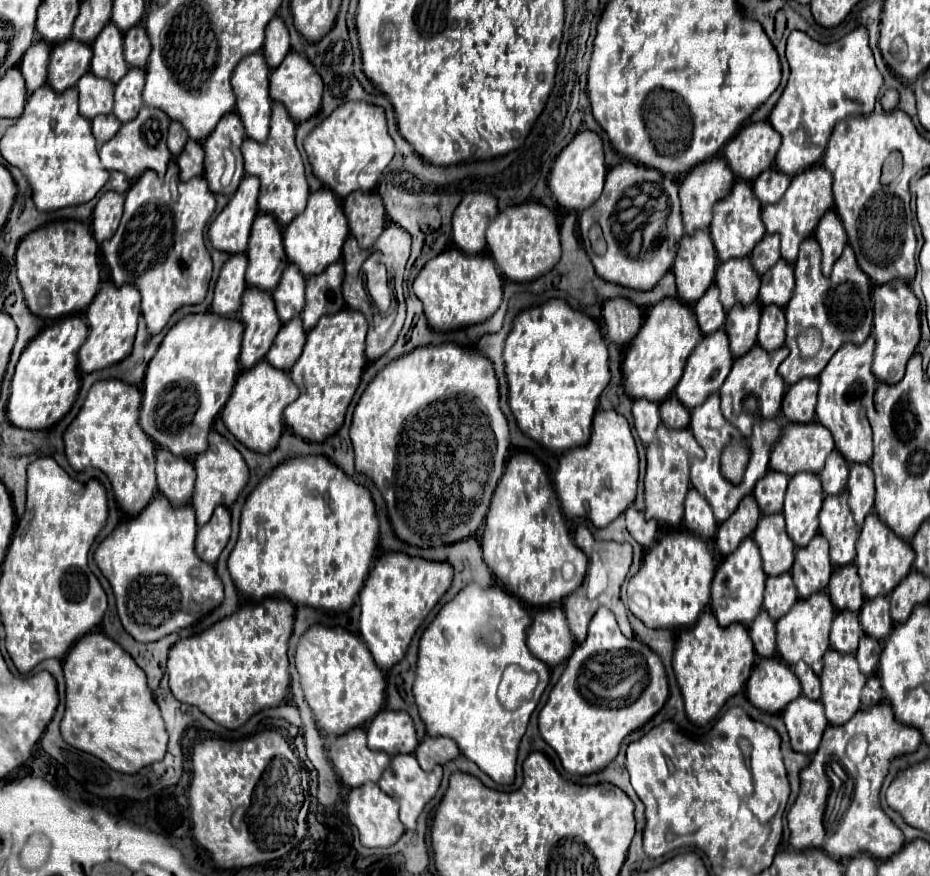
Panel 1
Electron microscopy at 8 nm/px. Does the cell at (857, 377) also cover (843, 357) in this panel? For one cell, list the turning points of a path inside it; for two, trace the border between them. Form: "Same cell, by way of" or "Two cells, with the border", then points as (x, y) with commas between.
Same cell, by way of (849, 367)

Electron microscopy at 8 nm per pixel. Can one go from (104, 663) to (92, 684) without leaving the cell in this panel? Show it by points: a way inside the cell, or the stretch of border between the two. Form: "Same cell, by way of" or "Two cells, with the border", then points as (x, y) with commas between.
Same cell, by way of (92, 682)

